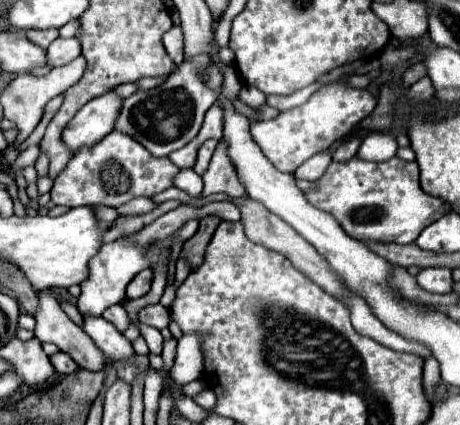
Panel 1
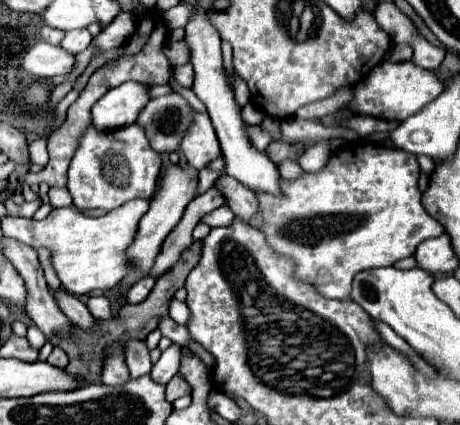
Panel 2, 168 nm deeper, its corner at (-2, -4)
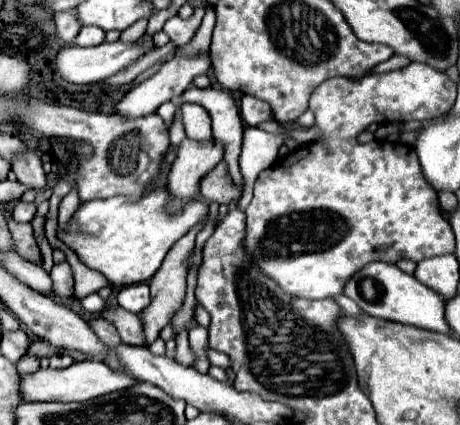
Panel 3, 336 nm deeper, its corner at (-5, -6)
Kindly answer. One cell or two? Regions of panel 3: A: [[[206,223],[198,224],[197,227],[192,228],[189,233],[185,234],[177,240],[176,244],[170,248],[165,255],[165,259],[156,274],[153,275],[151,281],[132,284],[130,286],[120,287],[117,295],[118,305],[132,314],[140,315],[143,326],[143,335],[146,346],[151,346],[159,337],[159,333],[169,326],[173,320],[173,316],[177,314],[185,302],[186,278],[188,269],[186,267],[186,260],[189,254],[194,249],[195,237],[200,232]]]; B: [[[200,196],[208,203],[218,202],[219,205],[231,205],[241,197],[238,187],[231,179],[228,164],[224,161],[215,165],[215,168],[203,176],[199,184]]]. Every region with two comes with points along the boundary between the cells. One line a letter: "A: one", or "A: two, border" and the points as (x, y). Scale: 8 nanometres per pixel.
A: two, border (148, 282), (150, 299), (140, 314)
B: one

